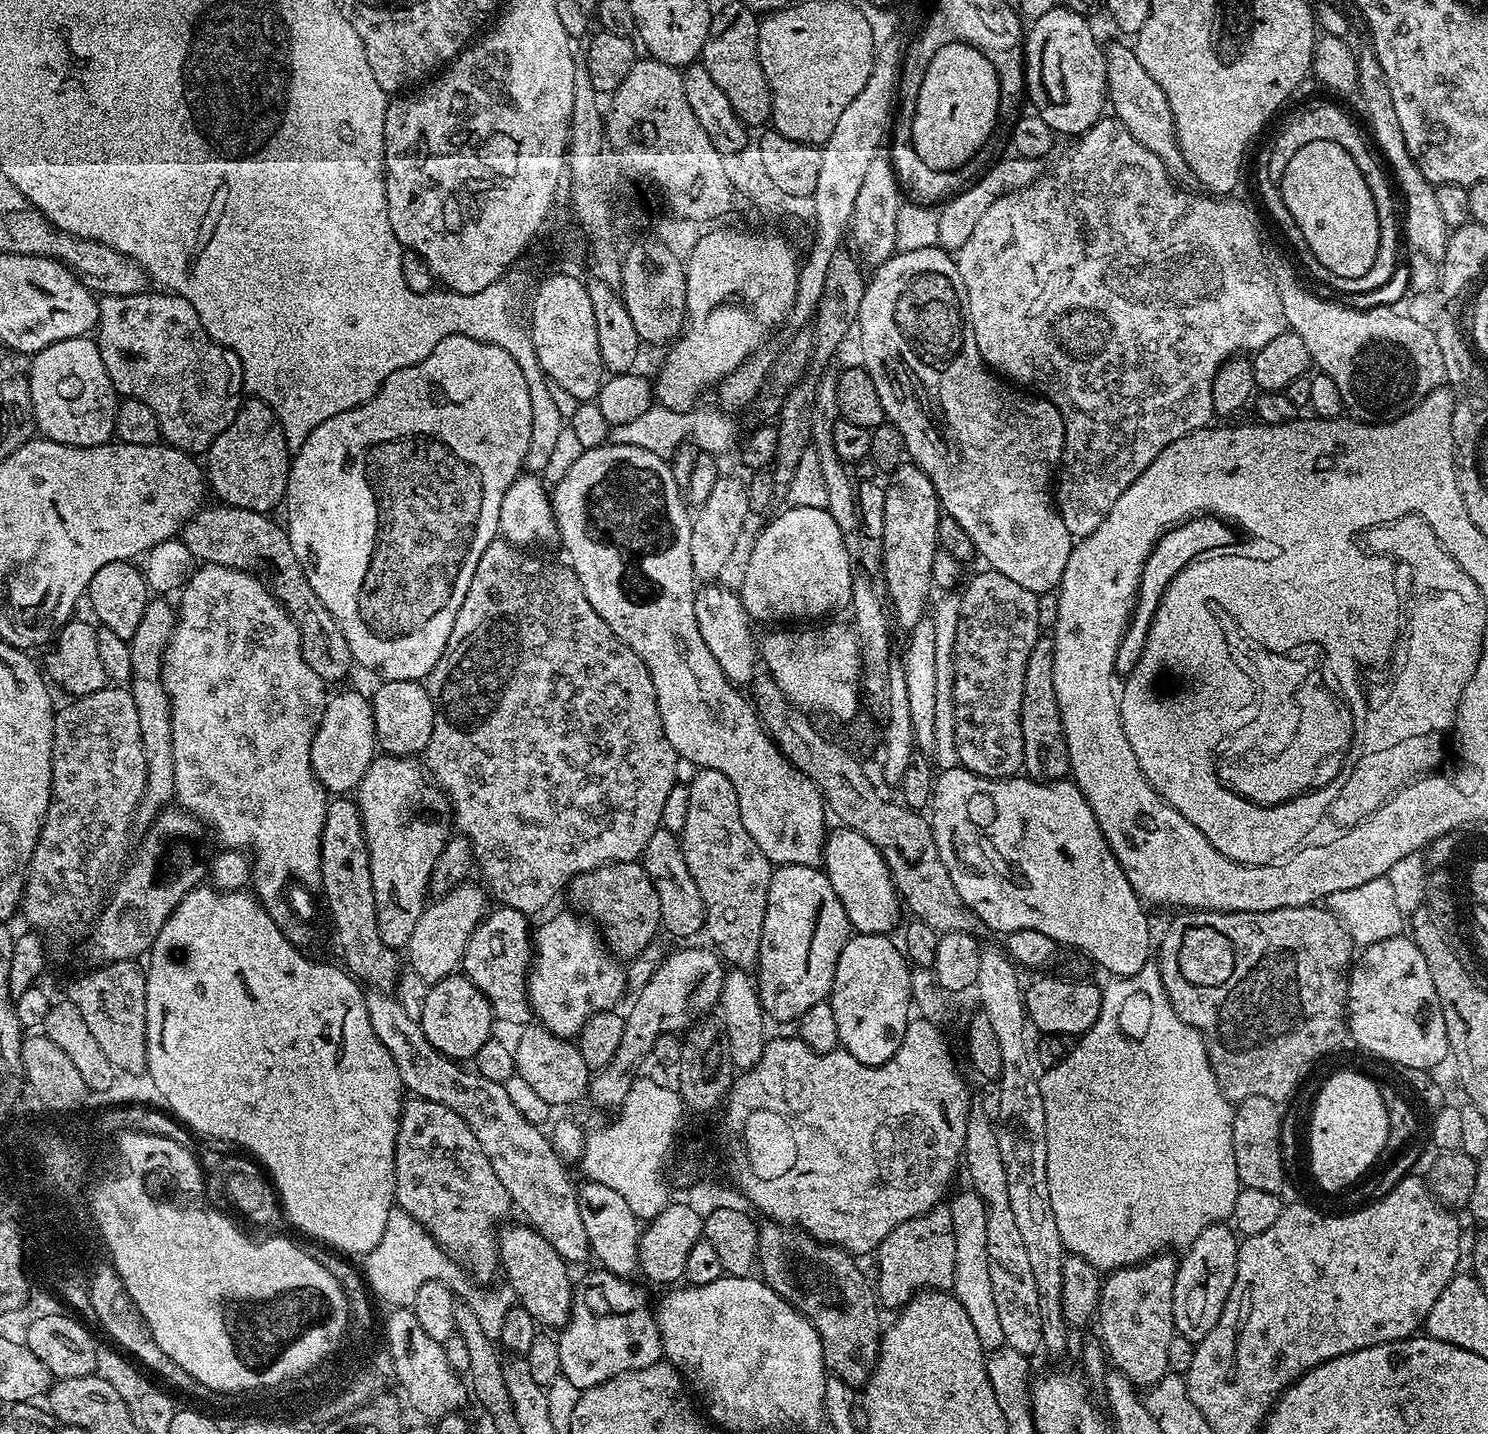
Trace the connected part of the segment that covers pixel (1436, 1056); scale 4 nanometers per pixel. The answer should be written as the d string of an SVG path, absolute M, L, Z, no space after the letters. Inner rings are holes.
M1401 934L1394 938L1386 938L1382 942L1374 942L1367 945L1363 949L1364 952L1355 957L1354 963L1350 968L1350 975L1348 977L1348 1006L1346 1009L1346 1028L1350 1033L1350 1040L1353 1040L1360 1048L1365 1048L1372 1056L1377 1056L1380 1060L1389 1060L1389 1065L1402 1065L1406 1067L1416 1067L1425 1070L1432 1070L1436 1063L1439 1062L1443 1056L1449 1055L1448 1039L1446 1038L1446 1022L1438 1014L1432 1014L1424 1020L1424 1004L1429 1006L1435 1005L1436 995L1434 994L1434 981L1430 978L1430 966L1426 966L1426 958L1422 958L1422 954L1418 950L1418 946L1407 935Z

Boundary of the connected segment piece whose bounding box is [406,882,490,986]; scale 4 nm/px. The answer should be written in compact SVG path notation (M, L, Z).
M462 883L446 895L433 899L425 907L422 918L418 918L414 934L410 934L406 949L408 964L416 971L418 979L425 980L425 985L434 985L442 978L453 975L461 967L466 942L470 942L470 934L474 934L489 911L490 900L485 889L479 883L472 883Z

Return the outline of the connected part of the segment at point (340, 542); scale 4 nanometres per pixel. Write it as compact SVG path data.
M447 336L438 342L438 346L434 346L434 350L430 350L430 354L426 354L426 358L422 358L422 362L394 370L394 374L382 382L374 398L354 410L326 418L326 422L315 428L310 438L295 449L288 470L286 497L286 527L290 546L294 546L294 554L298 554L298 562L310 586L314 586L314 594L322 598L322 606L334 614L342 634L346 634L352 659L359 667L361 664L377 672L384 680L423 681L432 673L438 658L442 658L442 650L446 650L446 642L450 642L450 630L454 630L454 618L458 618L462 598L466 598L466 590L470 590L470 578L474 578L474 570L478 570L478 558L482 558L482 550L497 539L502 498L524 468L524 459L530 450L531 429L530 390L526 390L522 366L518 366L518 362L514 362L502 346L465 336Z

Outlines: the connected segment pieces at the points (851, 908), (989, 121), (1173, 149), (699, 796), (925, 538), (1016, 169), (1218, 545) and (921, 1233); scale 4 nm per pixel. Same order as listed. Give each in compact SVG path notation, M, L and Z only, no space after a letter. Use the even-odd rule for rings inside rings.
M843 826L837 829L837 832L827 833L822 870L827 874L830 886L834 886L838 902L842 902L846 910L849 925L857 933L865 932L879 936L891 933L891 928L896 923L901 923L902 901L892 885L892 877L888 875L888 867L882 854L860 832Z
M968 43L942 46L934 54L926 78L922 78L922 90L918 90L914 110L912 141L918 158L934 170L963 169L997 131L997 116L1002 111L1002 80L993 75L993 61L984 56L987 55L981 49Z
M1124 44L1107 45L1104 48L1104 61L1106 62L1106 78L1108 79L1108 104L1111 111L1112 108L1116 111L1113 112L1115 119L1120 120L1122 126L1126 126L1126 130L1130 130L1130 134L1134 134L1134 138L1138 138L1138 142L1142 142L1142 146L1146 146L1146 150L1150 150L1150 154L1158 154L1158 158L1162 162L1162 166L1166 166L1168 176L1173 184L1177 186L1195 185L1196 175L1190 170L1190 166L1178 146L1174 114L1170 110L1170 102L1166 102L1166 94L1162 94L1162 86L1158 86L1158 82L1154 82L1154 78L1150 78L1146 66L1142 66L1142 62L1138 62L1135 47L1128 45L1127 48Z
M709 768L699 769L695 774L697 776L686 784L686 826L682 826L678 833L682 858L686 858L686 870L690 870L694 886L698 886L698 894L702 894L704 932L712 939L711 947L725 965L752 970L757 967L760 959L762 918L766 918L766 898L770 894L774 866L768 861L766 854L758 850L758 842L754 842L754 838L746 834L746 826L742 826L742 810L738 810L738 794L734 794L730 778Z
M901 462L891 469L892 476L886 483L886 515L883 523L882 574L888 592L888 604L896 625L910 632L925 615L933 589L932 562L939 547L937 526L942 509L940 499L934 490L934 482L918 465ZM891 606L892 608L891 608Z
M1008 154L1005 160L997 159L976 183L968 186L964 192L948 200L938 212L937 245L949 254L955 254L962 246L966 246L970 234L974 234L974 226L982 219L982 214L990 210L990 206L1005 192L1017 192L1030 186L1046 171L1045 161L1038 156L1017 156Z
M1193 516L1181 524L1168 528L1158 542L1150 550L1146 562L1142 566L1142 574L1136 591L1136 603L1132 606L1132 615L1128 618L1128 627L1124 636L1118 642L1118 654L1114 654L1114 670L1116 676L1126 678L1138 666L1138 658L1142 658L1142 650L1146 646L1146 638L1150 626L1154 622L1154 614L1160 605L1160 597L1166 594L1170 582L1179 572L1191 564L1192 561L1201 559L1205 553L1212 554L1217 550L1227 550L1232 547L1233 539L1230 538L1231 529L1217 516Z
M941 1202L933 1206L933 1208L928 1209L927 1212L922 1216L915 1216L910 1218L906 1222L902 1222L899 1226L896 1227L888 1236L884 1239L883 1242L877 1246L874 1253L874 1259L876 1259L876 1284L874 1280L874 1292L878 1297L879 1303L884 1304L891 1310L899 1310L912 1299L913 1296L918 1292L925 1290L948 1290L951 1289L952 1283L954 1282L954 1218L952 1217L951 1207L947 1203Z

